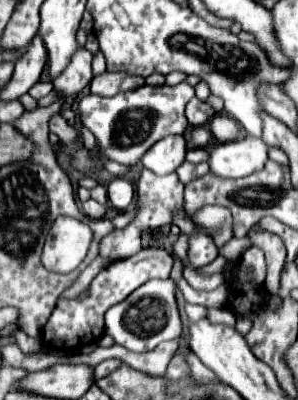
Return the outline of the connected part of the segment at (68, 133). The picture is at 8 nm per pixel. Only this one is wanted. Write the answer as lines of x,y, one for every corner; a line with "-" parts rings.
55,115
51,121
49,121
49,129
61,139
61,143
65,145
71,145
79,139
79,131
75,127
71,127
61,115

